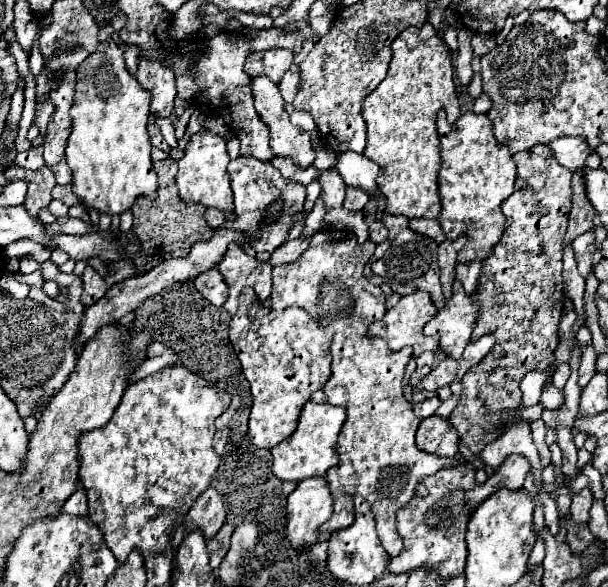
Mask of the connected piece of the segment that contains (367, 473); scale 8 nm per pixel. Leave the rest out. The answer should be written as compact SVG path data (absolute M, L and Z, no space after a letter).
M321 230L313 236L299 260L273 268L271 302L275 310L299 306L319 324L335 328L331 342L333 374L323 392L331 404L347 410L347 420L337 440L339 464L329 468L325 476L333 496L333 516L321 526L321 534L329 536L353 524L353 498L359 494L371 504L383 548L391 556L397 556L403 546L401 536L395 530L397 508L411 500L415 486L423 476L431 476L443 466L463 462L463 458L439 458L415 446L415 432L421 420L413 414L413 406L401 390L407 362L413 356L412 348L407 346L401 352L393 352L385 340L371 340L369 336L369 326L385 314L383 290L371 284L363 274L373 252L375 244L357 244L355 234L349 230Z

